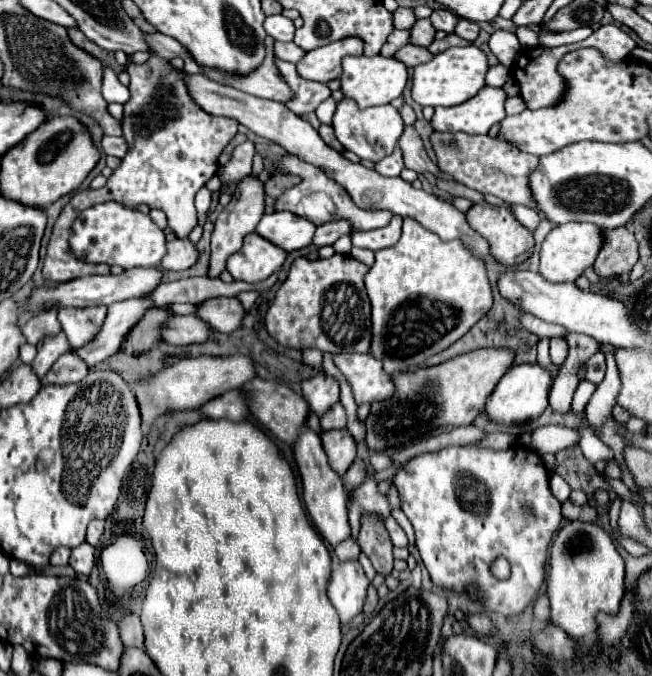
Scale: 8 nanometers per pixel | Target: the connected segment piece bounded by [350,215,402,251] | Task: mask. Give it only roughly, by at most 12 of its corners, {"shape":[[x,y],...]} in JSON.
{"shape":[[402,217],[386,227],[354,231],[354,247],[378,251],[398,243]]}

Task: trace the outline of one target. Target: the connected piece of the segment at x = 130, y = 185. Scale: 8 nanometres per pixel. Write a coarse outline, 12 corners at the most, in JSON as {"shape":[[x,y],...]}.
{"shape":[[128,63],[128,153],[56,219],[42,277],[110,273],[70,247],[86,207],[164,211],[184,239],[236,119],[192,99],[184,71]]}

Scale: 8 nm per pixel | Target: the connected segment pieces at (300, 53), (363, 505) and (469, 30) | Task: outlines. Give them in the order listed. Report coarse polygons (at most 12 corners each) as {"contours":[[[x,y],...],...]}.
{"contours":[[[276,41],[278,59],[298,63],[306,51],[296,43]],[[370,477],[348,505],[357,540],[362,511],[390,515],[390,503]],[[458,19],[456,31],[462,39],[474,41],[480,27],[474,21]]]}

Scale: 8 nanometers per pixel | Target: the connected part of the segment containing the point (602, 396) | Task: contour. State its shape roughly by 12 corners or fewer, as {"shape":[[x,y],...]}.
{"shape":[[612,349],[608,371],[588,401],[584,415],[594,429],[612,417],[620,387],[620,371]]}

